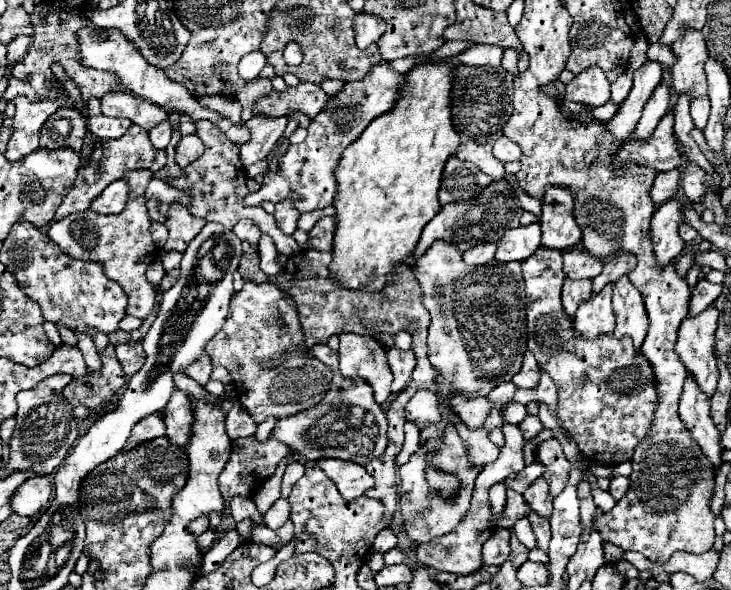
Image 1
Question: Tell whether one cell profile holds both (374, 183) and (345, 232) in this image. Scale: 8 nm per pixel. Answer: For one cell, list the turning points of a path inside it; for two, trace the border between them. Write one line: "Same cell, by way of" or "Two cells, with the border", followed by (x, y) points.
Same cell, by way of (368, 211)

